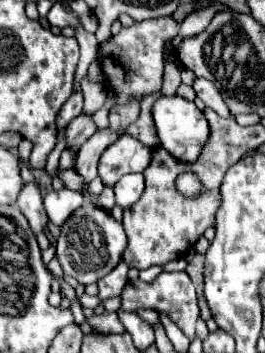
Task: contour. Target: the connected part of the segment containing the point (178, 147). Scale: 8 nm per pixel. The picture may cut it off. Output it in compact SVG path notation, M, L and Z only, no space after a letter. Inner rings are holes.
M161 95L155 101L151 113L153 113L153 121L157 127L161 145L179 161L195 161L207 141L207 127L209 127L207 121L203 121L203 113L195 107L195 103L187 101L179 95L171 95L171 97Z

